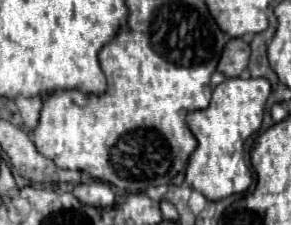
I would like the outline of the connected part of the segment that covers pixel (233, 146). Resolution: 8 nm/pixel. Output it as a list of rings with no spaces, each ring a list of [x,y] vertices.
[[[264,77],[258,79],[226,79],[214,91],[210,105],[206,109],[190,111],[186,115],[186,123],[194,137],[198,139],[198,147],[192,153],[186,169],[186,183],[200,191],[206,199],[218,201],[230,197],[234,193],[242,193],[252,183],[252,173],[244,161],[244,141],[260,129],[264,117],[264,105],[270,95],[270,83]]]

